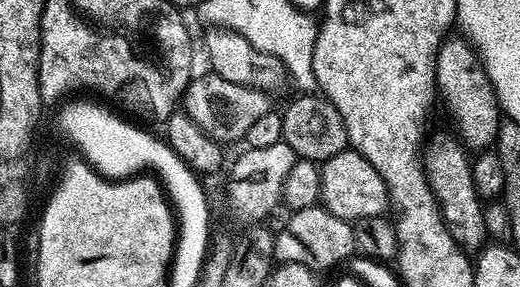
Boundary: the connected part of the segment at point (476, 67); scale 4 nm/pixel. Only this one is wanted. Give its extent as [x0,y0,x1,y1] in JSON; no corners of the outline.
[435,35,503,150]

